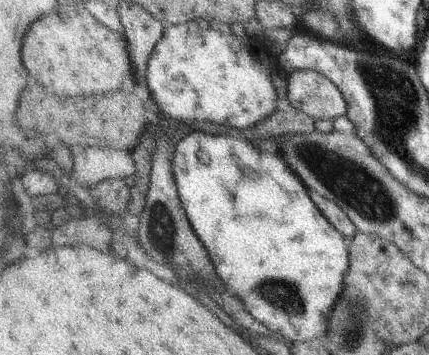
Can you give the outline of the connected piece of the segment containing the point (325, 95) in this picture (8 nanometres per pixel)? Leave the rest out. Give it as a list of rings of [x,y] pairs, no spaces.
[[[296,70],[287,78],[288,102],[314,121],[347,116],[348,102],[330,78],[315,70]]]

